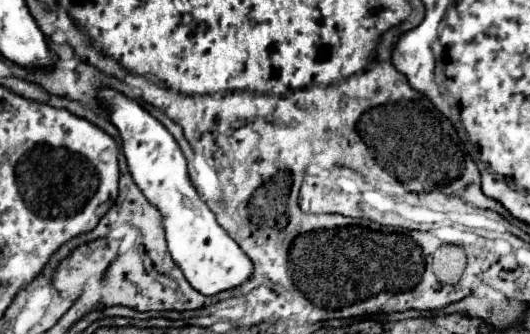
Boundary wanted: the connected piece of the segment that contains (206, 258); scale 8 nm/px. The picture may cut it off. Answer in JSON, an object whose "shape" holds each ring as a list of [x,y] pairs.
{"shape":[[[101,89],[97,97],[101,105],[111,111],[109,121],[119,129],[129,173],[133,175],[133,181],[139,185],[147,201],[161,213],[169,253],[191,287],[203,295],[215,295],[219,291],[245,283],[253,273],[253,263],[229,237],[229,233],[217,223],[215,213],[195,191],[187,173],[185,155],[181,153],[173,135],[137,101],[127,99],[123,93]]]}

